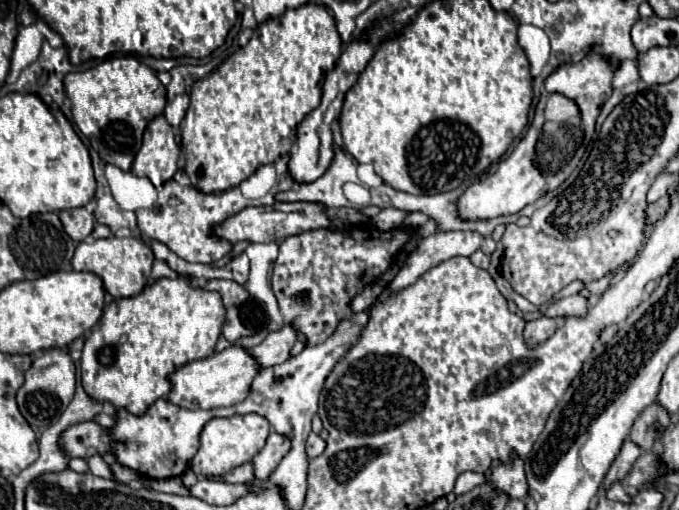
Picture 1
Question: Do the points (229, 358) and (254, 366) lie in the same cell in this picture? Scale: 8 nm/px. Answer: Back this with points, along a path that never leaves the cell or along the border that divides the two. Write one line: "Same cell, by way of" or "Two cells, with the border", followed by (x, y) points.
Same cell, by way of (247, 370)

